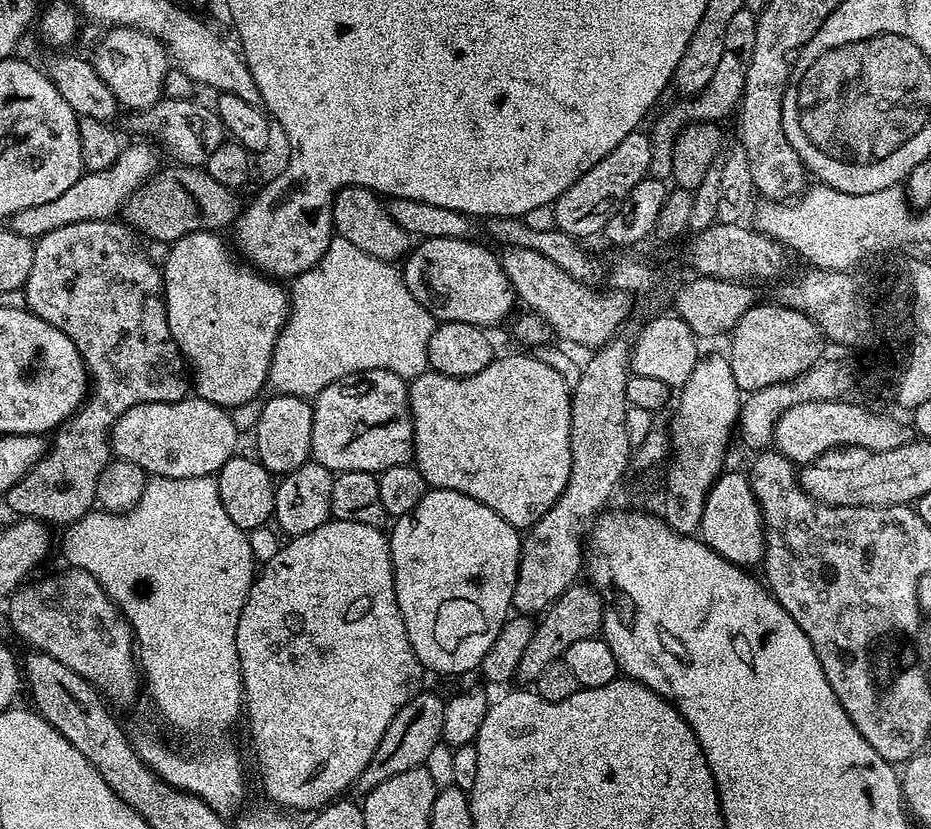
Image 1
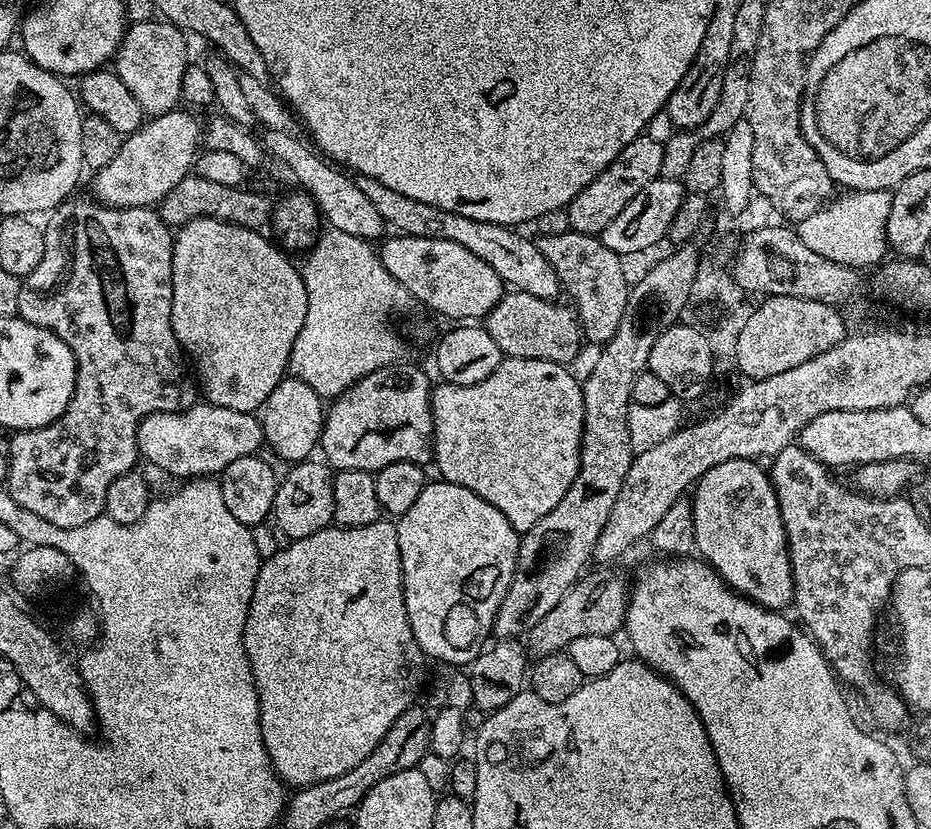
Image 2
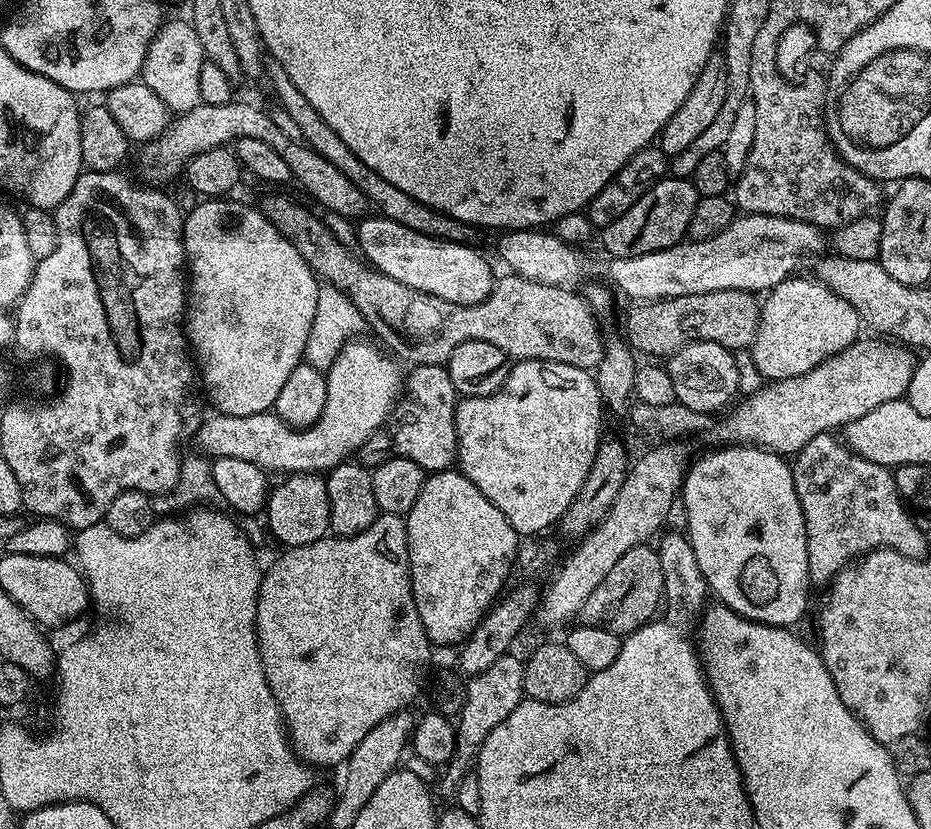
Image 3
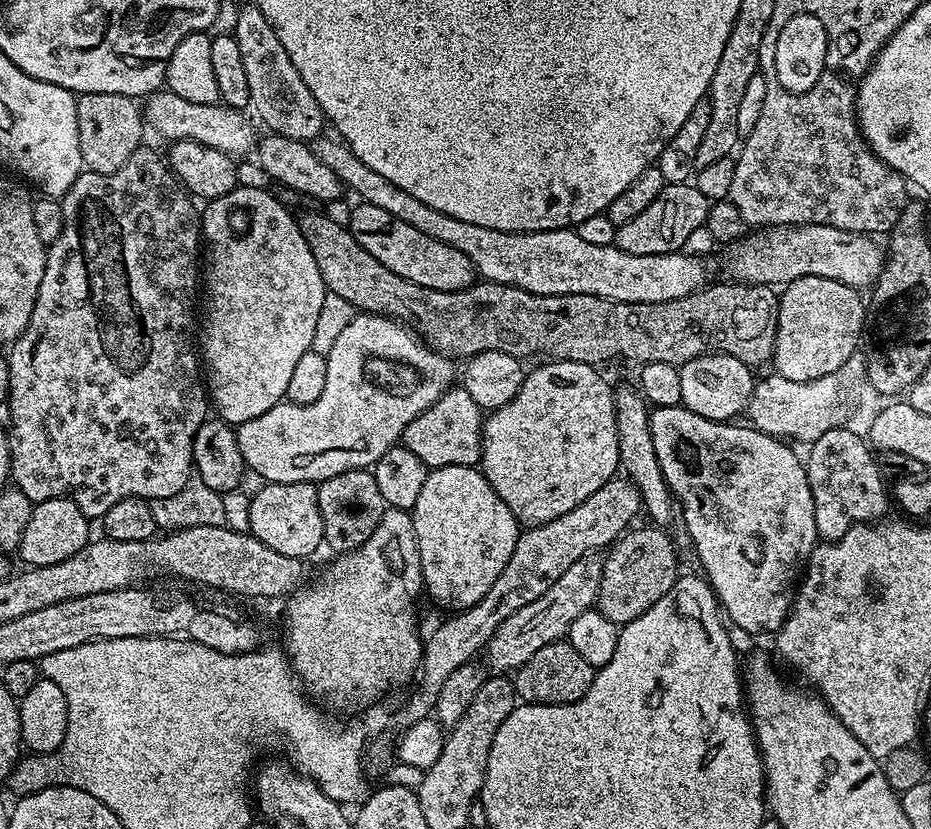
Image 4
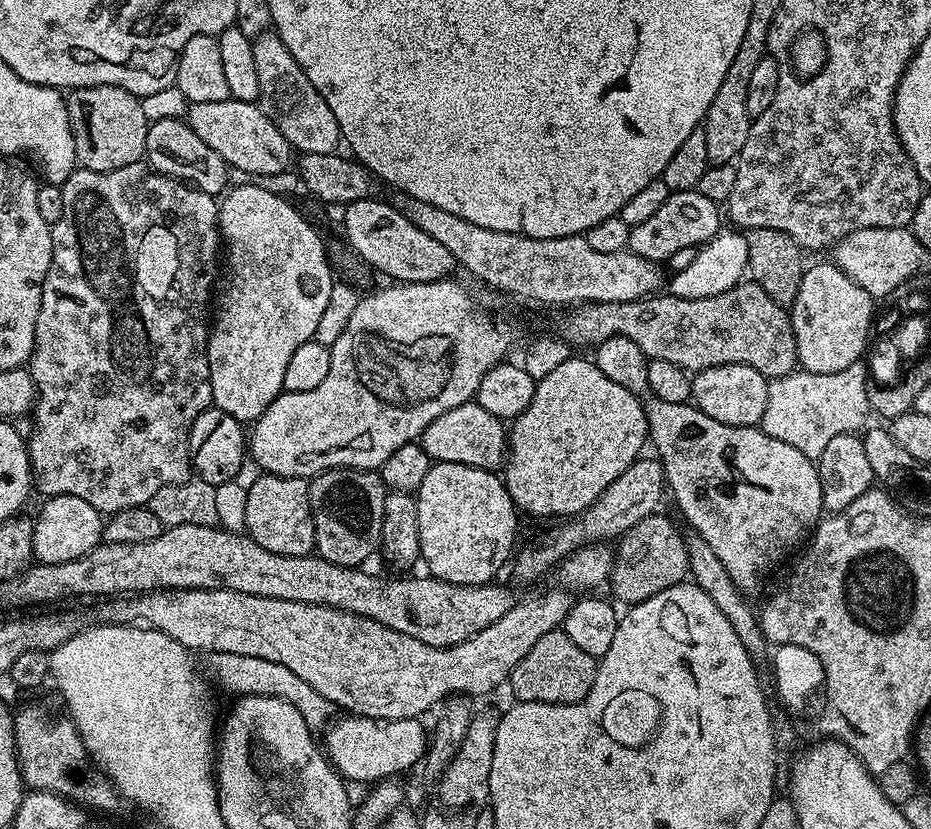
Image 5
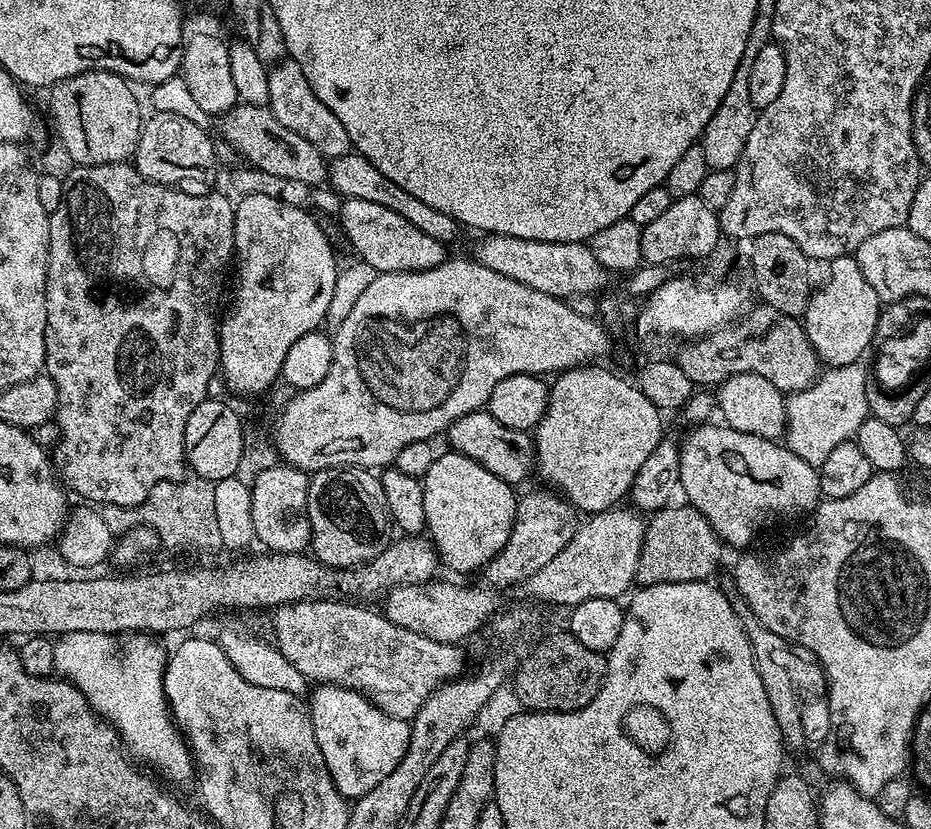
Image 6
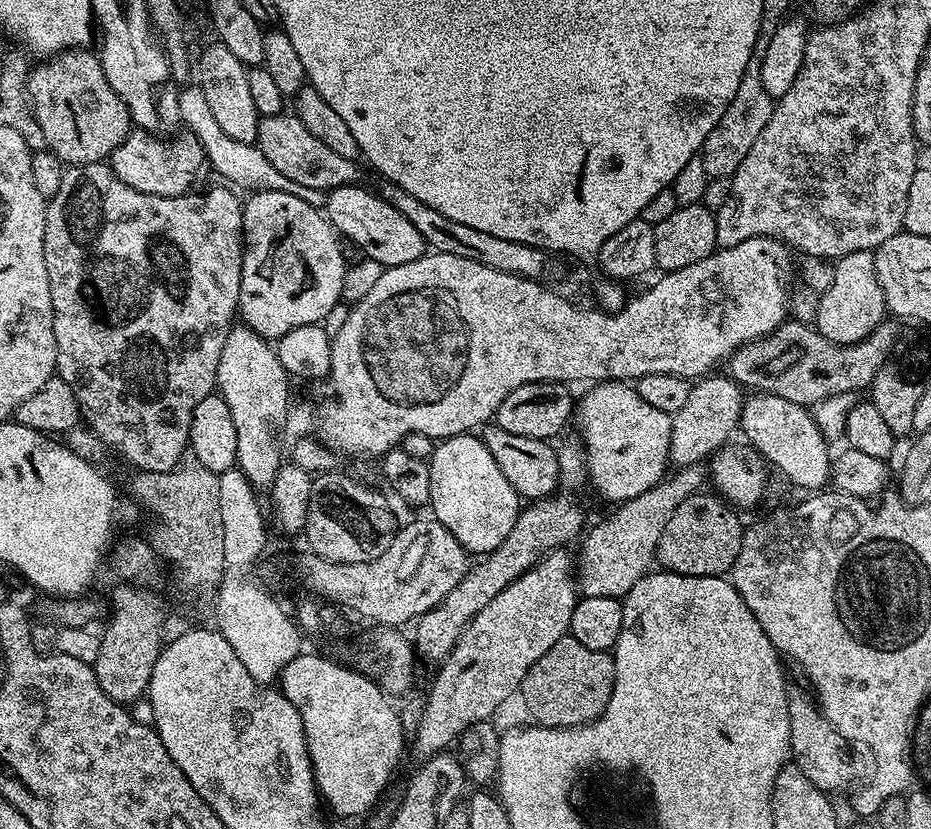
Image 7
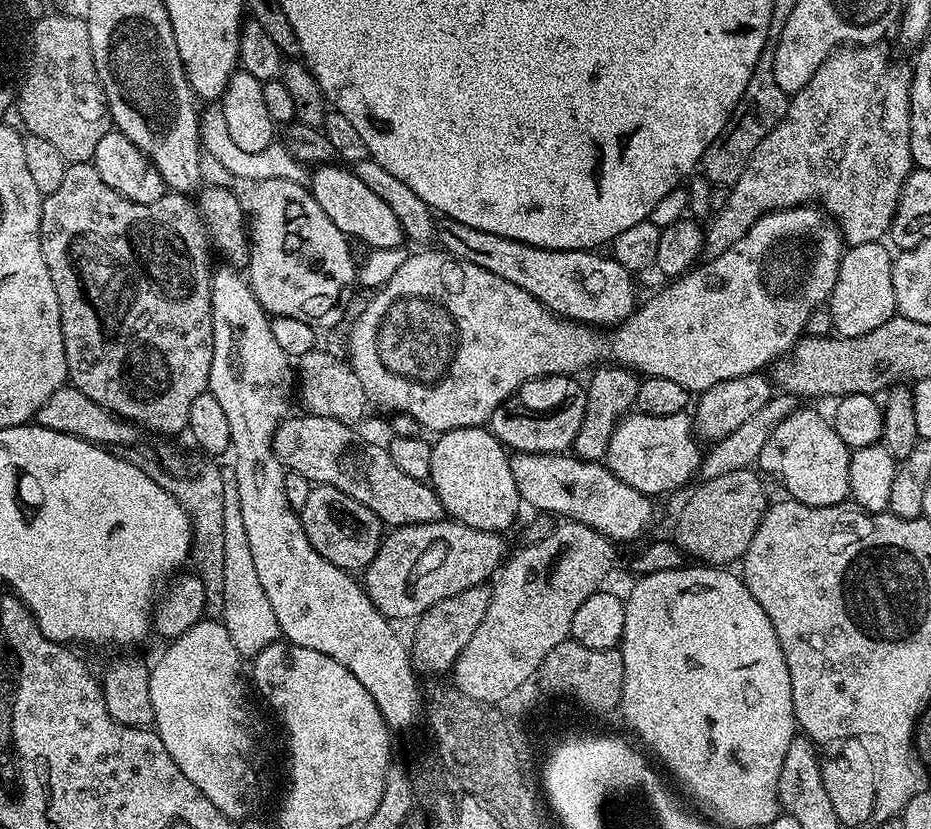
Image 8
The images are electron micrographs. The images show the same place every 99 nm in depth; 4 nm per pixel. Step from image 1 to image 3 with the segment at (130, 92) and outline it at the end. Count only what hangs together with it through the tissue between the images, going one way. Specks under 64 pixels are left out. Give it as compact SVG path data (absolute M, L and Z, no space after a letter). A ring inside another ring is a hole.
M187 19L171 20L161 27L150 42L139 79L150 86L150 90L154 90L162 102L166 102L169 113L179 114L194 110L194 106L201 104L198 81L206 57L202 42L198 42L198 34L194 34L194 26Z

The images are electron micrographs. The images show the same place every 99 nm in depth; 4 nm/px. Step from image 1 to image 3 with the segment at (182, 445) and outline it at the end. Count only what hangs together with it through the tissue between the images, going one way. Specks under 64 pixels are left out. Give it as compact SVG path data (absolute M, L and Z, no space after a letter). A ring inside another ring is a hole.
M364 339L349 340L327 369L326 406L318 423L309 428L291 428L272 410L248 417L212 414L209 420L207 417L201 423L200 431L194 437L195 443L200 443L199 451L212 458L243 458L269 473L284 472L280 474L324 474L345 463L355 448L363 449L387 425L406 388L405 373L400 373L401 365L379 343Z

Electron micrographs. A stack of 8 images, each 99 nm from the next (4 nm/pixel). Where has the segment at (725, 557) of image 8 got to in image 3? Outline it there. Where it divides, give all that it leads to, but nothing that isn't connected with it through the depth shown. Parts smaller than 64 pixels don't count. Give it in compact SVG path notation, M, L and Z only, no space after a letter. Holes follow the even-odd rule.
M639 544L634 546L634 550L626 550L626 554L618 558L610 574L602 578L602 586L598 586L598 590L594 590L594 594L590 594L590 598L586 598L586 602L580 607L579 619L583 623L605 628L623 638L657 615L656 607L659 604L661 607L665 599L664 575L659 551L655 547L648 547L652 546Z

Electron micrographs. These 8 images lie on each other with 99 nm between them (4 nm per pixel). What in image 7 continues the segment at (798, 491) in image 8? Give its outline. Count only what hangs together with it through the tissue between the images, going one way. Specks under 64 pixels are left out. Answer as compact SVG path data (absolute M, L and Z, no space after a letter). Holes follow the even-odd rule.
M757 391L745 399L738 428L741 433L744 431L743 439L755 448L775 471L777 468L786 479L793 480L798 487L820 490L829 483L833 461L833 457L828 456L830 446L817 426L813 413L805 405L786 402L786 398Z

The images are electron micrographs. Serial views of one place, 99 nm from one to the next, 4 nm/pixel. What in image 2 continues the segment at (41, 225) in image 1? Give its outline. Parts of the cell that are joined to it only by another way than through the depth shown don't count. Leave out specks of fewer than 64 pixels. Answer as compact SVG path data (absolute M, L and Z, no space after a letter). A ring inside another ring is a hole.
M173 110L162 114L161 116L153 116L151 118L145 119L144 123L140 125L138 130L127 133L120 141L120 149L118 154L114 154L114 158L111 162L106 162L106 166L95 169L94 176L96 176L96 181L93 182L92 188L96 193L94 193L95 199L99 203L106 204L110 208L147 208L149 206L159 205L161 200L166 198L166 194L170 194L170 190L174 190L174 186L186 178L190 174L190 169L196 163L196 157L202 148L202 124L201 121L196 121L194 117L191 116L193 113L180 112L181 110Z

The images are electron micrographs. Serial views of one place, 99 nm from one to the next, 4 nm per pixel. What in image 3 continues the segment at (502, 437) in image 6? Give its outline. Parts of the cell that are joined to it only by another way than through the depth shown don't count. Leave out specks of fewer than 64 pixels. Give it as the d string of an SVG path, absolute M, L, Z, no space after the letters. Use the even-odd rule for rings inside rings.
M418 364L411 371L412 373L409 371L406 376L406 395L399 401L386 427L368 441L367 451L372 451L376 458L387 456L410 458L410 462L418 462L418 466L422 466L428 474L449 471L457 463L456 405L458 394L454 390L454 382L450 382L447 367L442 364Z

